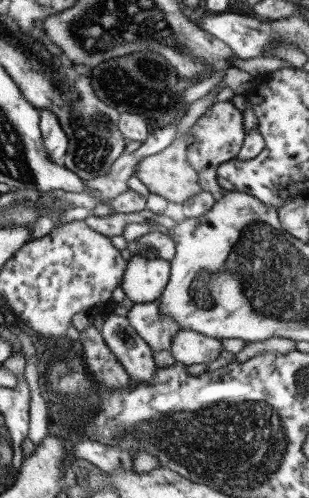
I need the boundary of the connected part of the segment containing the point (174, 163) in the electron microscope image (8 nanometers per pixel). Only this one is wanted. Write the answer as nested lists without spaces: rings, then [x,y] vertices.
[[[217,86],[213,87],[208,94],[194,101],[189,106],[189,112],[177,124],[177,136],[173,139],[171,145],[158,153],[147,155],[147,157],[138,160],[134,176],[147,186],[151,193],[161,196],[161,198],[169,202],[184,204],[189,198],[202,192],[194,168],[187,163],[186,142],[189,130],[197,122],[197,119],[204,115],[208,108],[217,103],[217,94],[222,90],[217,88]]]

